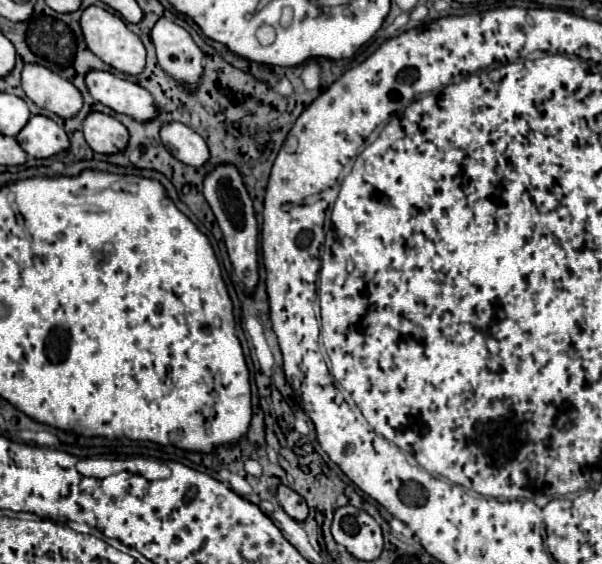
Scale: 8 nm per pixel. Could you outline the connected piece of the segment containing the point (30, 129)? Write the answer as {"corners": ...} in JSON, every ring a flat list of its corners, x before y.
{"corners":[[32,116,16,140,28,156,38,160,52,158,70,150,70,138,64,128,46,116]]}

